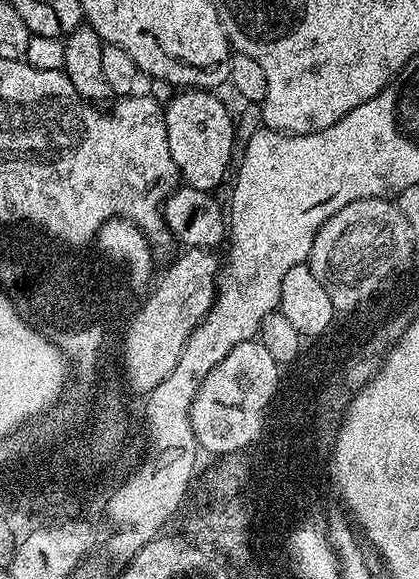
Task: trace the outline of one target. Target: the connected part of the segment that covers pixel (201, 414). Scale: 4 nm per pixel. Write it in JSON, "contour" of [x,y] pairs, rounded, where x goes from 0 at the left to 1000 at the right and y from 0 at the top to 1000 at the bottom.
{"contour":[[[618,585],[578,591],[496,648],[461,689],[456,725],[475,774],[492,784],[532,786],[587,777],[623,760],[640,698],[652,698],[666,668],[671,632]]]}

